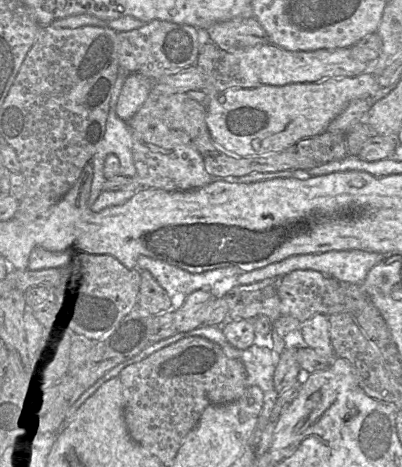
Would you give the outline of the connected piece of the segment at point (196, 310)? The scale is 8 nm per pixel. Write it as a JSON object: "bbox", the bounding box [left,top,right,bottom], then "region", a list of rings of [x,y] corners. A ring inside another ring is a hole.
{"bbox":[175,290,214,332],"region":[[[197,290],[188,295],[183,306],[175,310],[177,332],[188,332],[203,325],[203,311],[214,299],[209,290]]]}

